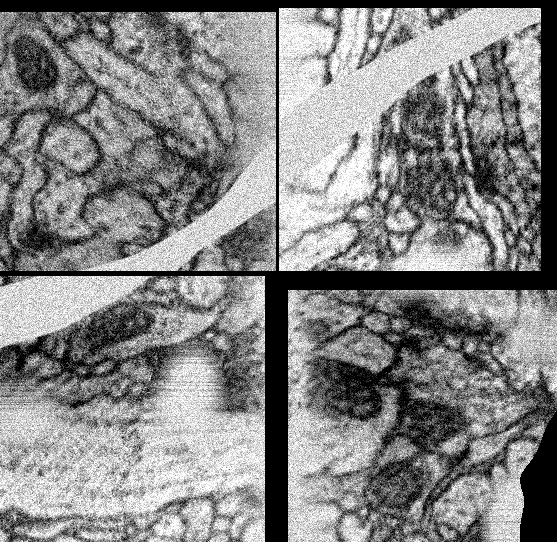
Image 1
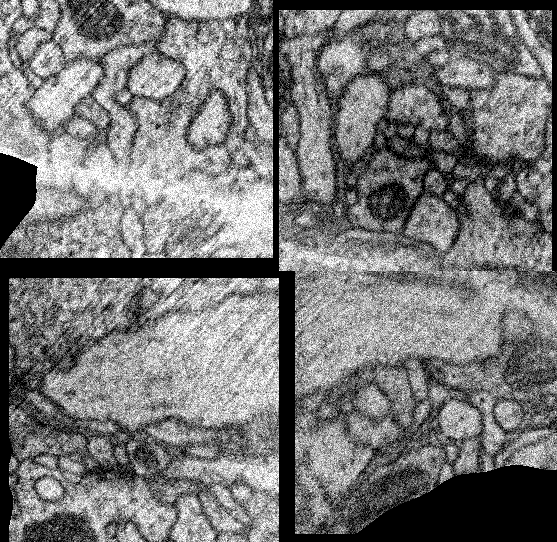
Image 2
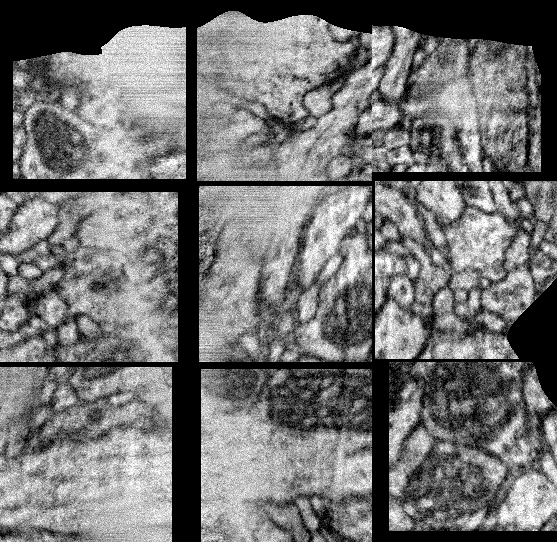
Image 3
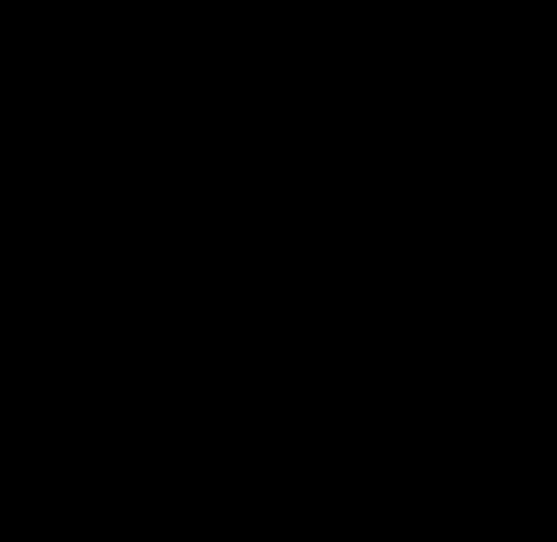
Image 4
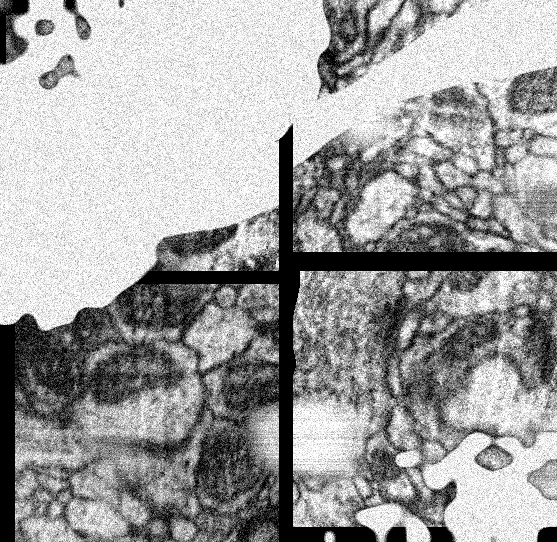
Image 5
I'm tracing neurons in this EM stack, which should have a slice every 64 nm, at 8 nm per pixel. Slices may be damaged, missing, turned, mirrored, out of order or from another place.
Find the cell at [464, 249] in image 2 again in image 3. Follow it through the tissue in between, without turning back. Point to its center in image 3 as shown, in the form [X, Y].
[485, 402]

